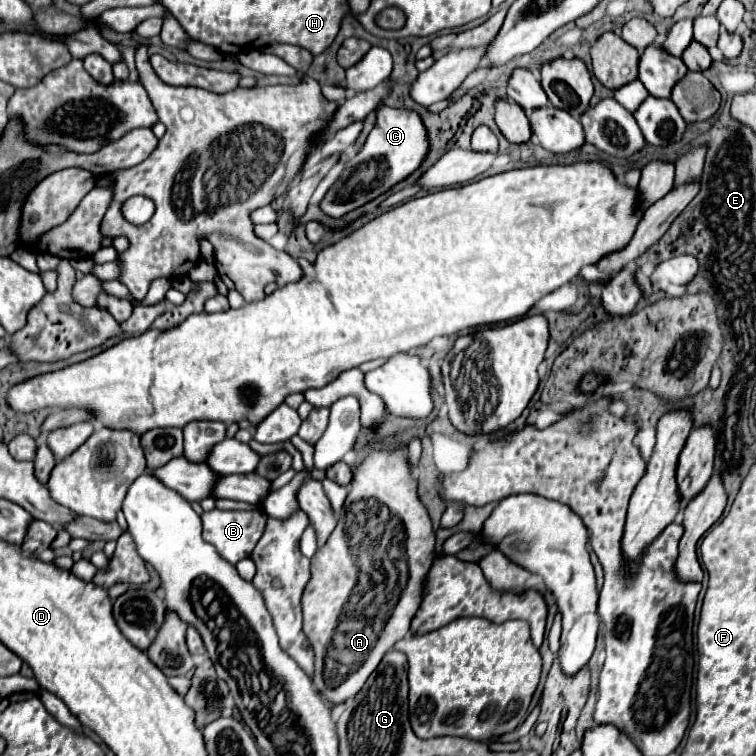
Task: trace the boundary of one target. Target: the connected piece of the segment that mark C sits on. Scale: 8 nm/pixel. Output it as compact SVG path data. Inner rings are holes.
M381 103L377 105L375 115L377 115L375 127L369 133L363 149L345 165L343 173L321 201L321 209L331 217L343 217L345 213L385 193L389 187L393 187L409 173L413 173L423 161L427 153L425 149L429 149L425 127L415 111L391 109L385 103Z

